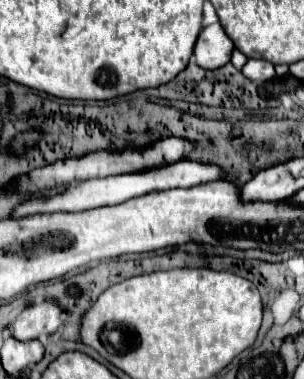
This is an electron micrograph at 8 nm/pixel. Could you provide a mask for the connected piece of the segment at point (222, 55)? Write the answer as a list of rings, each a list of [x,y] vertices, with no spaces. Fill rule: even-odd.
[[[215,22],[207,28],[203,28],[199,34],[199,40],[195,44],[197,64],[205,70],[217,70],[231,60],[233,48],[235,46],[233,46],[231,38],[225,34],[221,24]]]

